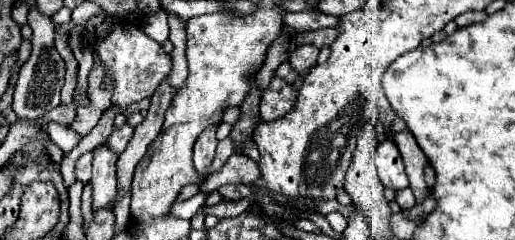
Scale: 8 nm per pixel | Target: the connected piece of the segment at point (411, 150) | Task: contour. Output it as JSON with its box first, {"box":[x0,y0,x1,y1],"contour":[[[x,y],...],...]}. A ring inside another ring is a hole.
{"box":[394,131,428,203],"contour":[[[410,131],[394,133],[394,143],[398,145],[400,155],[404,159],[406,175],[410,179],[410,189],[416,195],[416,203],[424,203],[426,191],[428,191],[428,185],[424,181],[424,169],[428,165],[428,159],[426,159],[424,151],[418,147],[418,143]]]}

